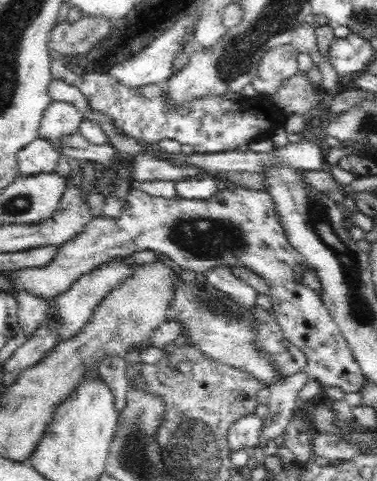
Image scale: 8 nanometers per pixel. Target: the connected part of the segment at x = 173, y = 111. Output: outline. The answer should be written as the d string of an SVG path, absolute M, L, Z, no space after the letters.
M52 59L51 71L53 79L63 80L80 89L94 110L107 114L128 136L155 145L166 138L176 140L185 149L200 154L236 151L240 144L246 146L252 140L271 139L273 132L284 126L289 116L273 101L268 101L265 95L242 95L237 100L229 100L224 94L204 94L177 104L171 100L169 86L163 88L156 83L128 86L109 72L75 74L65 62L58 59Z

